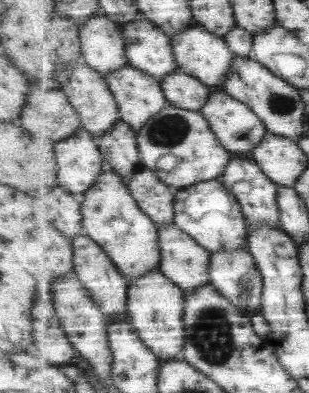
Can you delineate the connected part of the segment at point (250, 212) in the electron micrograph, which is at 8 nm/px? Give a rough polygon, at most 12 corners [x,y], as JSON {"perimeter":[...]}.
{"perimeter":[[234,155],[220,181],[249,227],[283,227],[281,187],[254,157]]}

